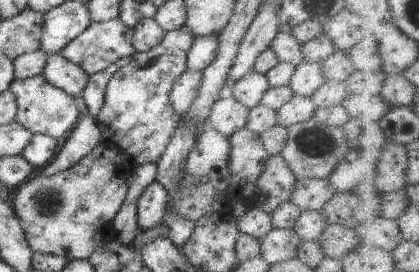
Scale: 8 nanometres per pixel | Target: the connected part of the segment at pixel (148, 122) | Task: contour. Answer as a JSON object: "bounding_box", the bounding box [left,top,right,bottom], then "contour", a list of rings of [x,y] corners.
{"bounding_box":[94,25,194,165],"contour":[[[187,25],[166,31],[157,46],[146,53],[134,52],[131,61],[113,74],[106,86],[104,103],[94,116],[94,121],[100,130],[101,144],[108,145],[110,149],[119,154],[123,152],[128,160],[133,160],[137,165],[147,163],[155,165],[160,161],[181,117],[176,113],[171,102],[170,92],[174,87],[174,80],[188,69],[187,51],[191,48],[194,40],[194,32]]]}

